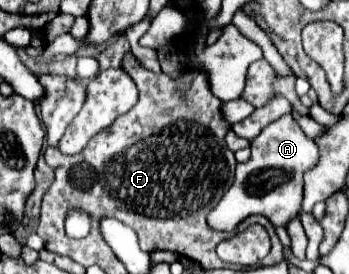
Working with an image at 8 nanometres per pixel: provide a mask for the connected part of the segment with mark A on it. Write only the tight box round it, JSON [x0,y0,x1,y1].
[207,114,319,232]

